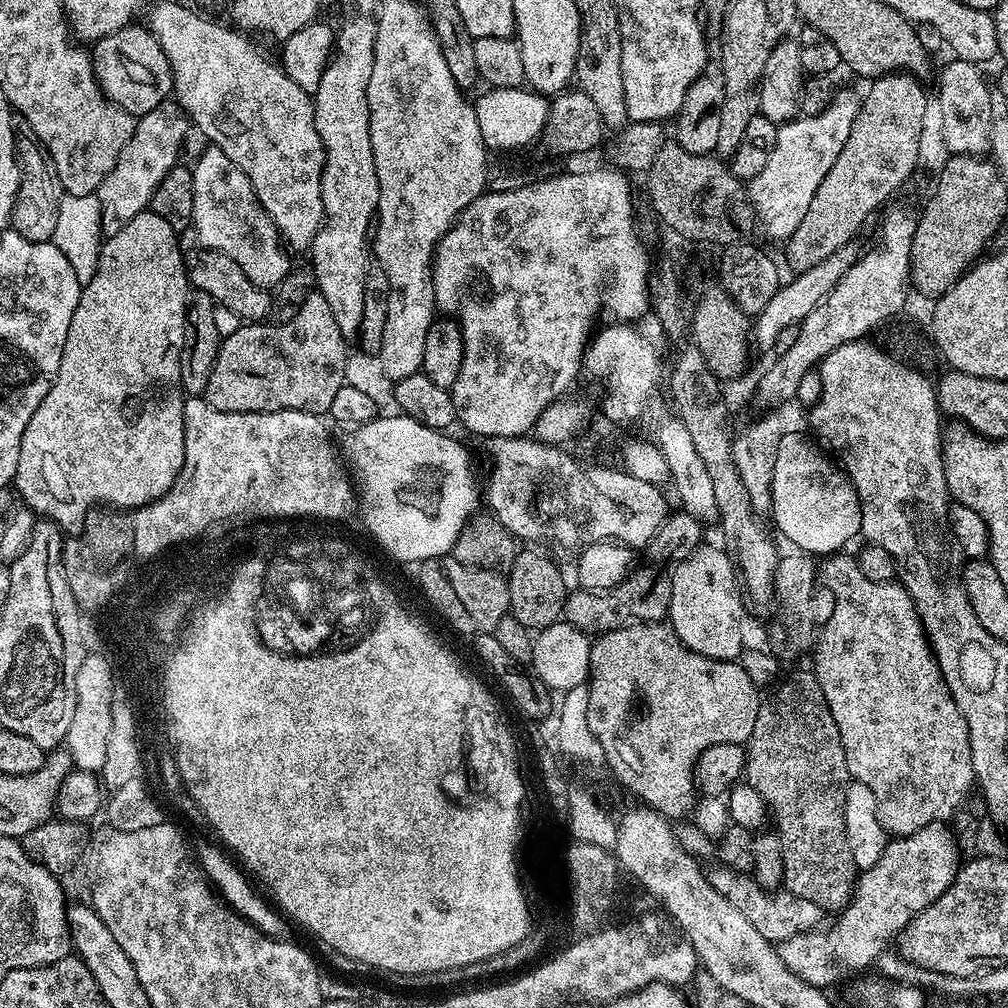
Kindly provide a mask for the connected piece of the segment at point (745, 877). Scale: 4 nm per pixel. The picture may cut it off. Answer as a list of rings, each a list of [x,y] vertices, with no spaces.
[[[723,866],[715,867],[709,867],[706,872],[710,886],[714,886],[714,890],[718,890],[718,894],[722,894],[726,902],[730,902],[730,906],[735,906],[738,914],[746,917],[750,926],[754,926],[754,930],[762,934],[762,938],[771,940],[773,944],[779,946],[784,940],[817,931],[825,923],[825,909],[819,908],[814,902],[798,898],[787,890],[765,890],[757,880],[743,871],[734,871]]]

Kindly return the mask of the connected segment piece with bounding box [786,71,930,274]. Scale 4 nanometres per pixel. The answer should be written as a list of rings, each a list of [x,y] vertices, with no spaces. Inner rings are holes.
[[[889,72],[887,76],[878,76],[871,81],[872,89],[863,93],[856,121],[852,124],[850,138],[846,146],[842,146],[842,154],[830,166],[826,178],[822,178],[822,186],[814,194],[814,202],[810,202],[810,210],[806,210],[806,218],[798,230],[786,242],[788,248],[788,264],[793,273],[799,274],[818,266],[830,254],[839,248],[845,248],[857,238],[856,231],[867,222],[868,216],[876,212],[879,204],[887,205],[892,195],[908,180],[908,175],[916,168],[920,160],[920,131],[924,128],[924,111],[929,111],[930,100],[924,97],[924,90],[915,75],[902,72]]]

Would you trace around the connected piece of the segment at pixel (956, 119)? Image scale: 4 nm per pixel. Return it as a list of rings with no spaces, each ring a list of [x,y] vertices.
[[[949,59],[949,64],[940,72],[940,89],[934,96],[934,112],[936,108],[936,132],[940,135],[940,140],[949,149],[949,153],[957,156],[978,156],[983,157],[991,146],[990,138],[990,94],[992,88],[990,84],[980,77],[981,69],[969,60]]]

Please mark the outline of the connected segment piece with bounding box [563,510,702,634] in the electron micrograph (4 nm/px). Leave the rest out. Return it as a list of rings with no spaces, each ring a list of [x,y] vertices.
[[[683,510],[673,511],[664,521],[662,526],[652,537],[648,539],[644,565],[633,567],[628,577],[615,588],[605,591],[603,594],[591,590],[572,590],[568,593],[568,600],[564,603],[563,619],[572,624],[577,630],[585,634],[599,634],[625,628],[631,624],[655,624],[663,621],[668,614],[668,603],[672,597],[672,577],[670,575],[673,568],[689,556],[694,549],[701,547],[700,531],[702,525],[699,520],[695,520],[689,512]]]

